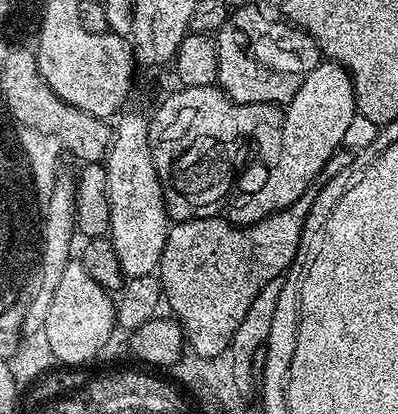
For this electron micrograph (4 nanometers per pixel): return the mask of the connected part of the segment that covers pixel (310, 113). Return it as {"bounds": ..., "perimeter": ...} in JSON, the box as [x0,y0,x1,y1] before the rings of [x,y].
{"bounds":[228,60,355,225],"perimeter":[[[319,60],[318,66],[302,78],[300,91],[296,91],[296,95],[285,106],[282,118],[280,159],[275,165],[269,166],[270,174],[263,179],[262,186],[255,193],[246,193],[243,197],[235,199],[234,206],[231,207],[230,214],[228,214],[230,224],[251,225],[257,221],[263,221],[265,217],[271,217],[276,211],[286,209],[292,203],[296,203],[296,199],[300,199],[300,195],[311,192],[312,186],[322,177],[324,163],[328,163],[328,159],[332,159],[334,152],[342,148],[344,130],[347,129],[348,123],[352,123],[355,112],[354,84],[350,78],[350,72],[337,61]]]}

